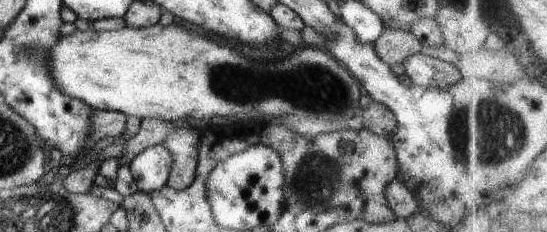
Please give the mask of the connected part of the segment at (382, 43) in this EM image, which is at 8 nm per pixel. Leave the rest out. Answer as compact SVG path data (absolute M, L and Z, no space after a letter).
M384 27L372 45L377 56L390 67L401 64L412 54L421 52L422 48L421 42L410 30L393 27Z

